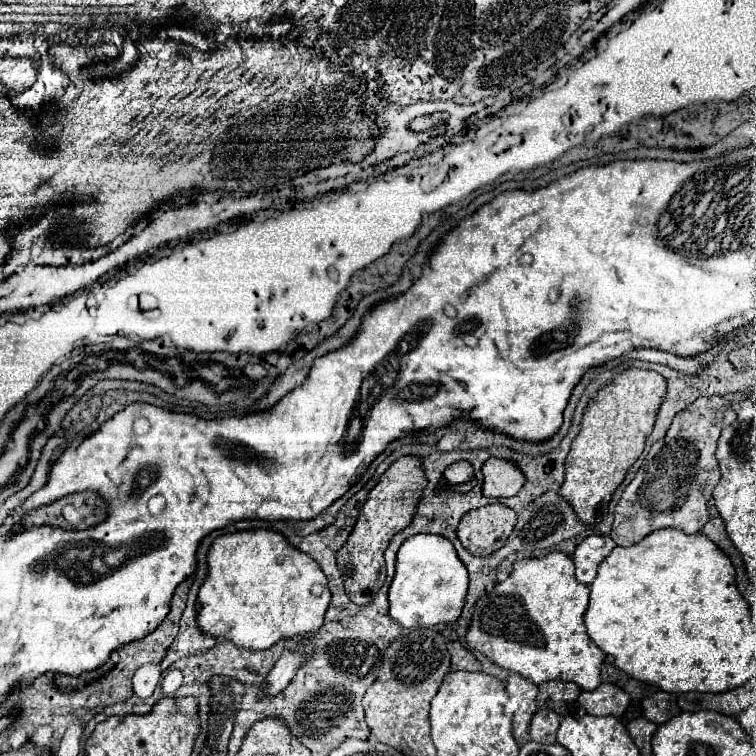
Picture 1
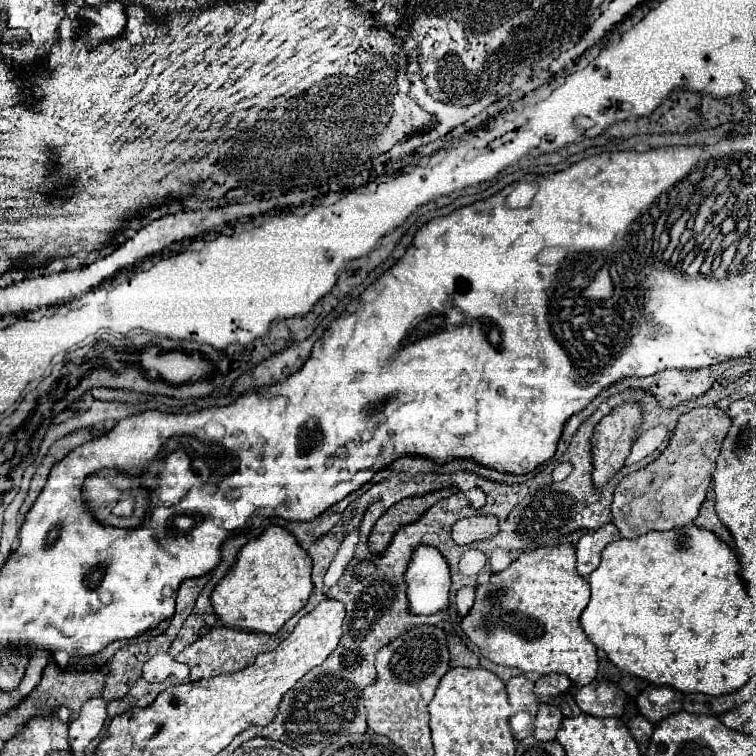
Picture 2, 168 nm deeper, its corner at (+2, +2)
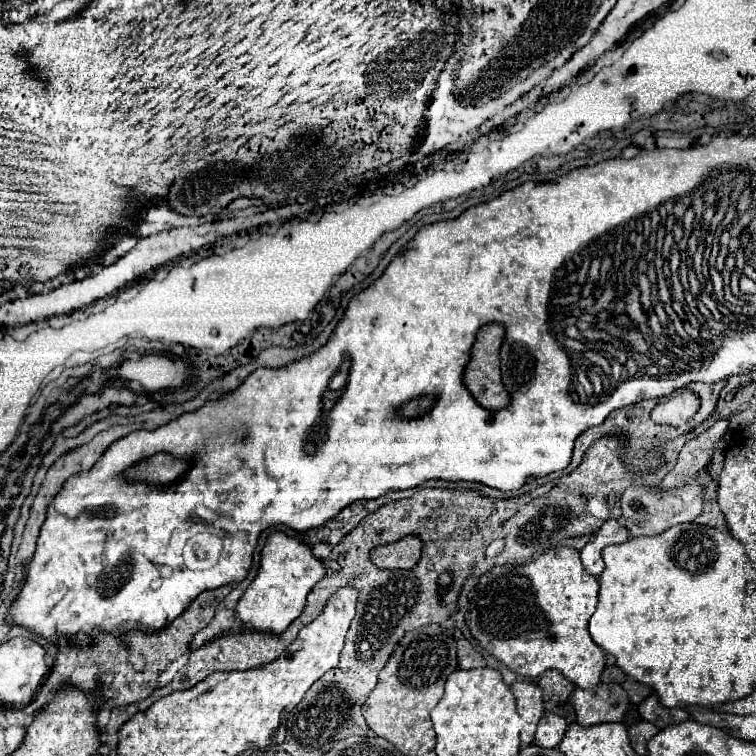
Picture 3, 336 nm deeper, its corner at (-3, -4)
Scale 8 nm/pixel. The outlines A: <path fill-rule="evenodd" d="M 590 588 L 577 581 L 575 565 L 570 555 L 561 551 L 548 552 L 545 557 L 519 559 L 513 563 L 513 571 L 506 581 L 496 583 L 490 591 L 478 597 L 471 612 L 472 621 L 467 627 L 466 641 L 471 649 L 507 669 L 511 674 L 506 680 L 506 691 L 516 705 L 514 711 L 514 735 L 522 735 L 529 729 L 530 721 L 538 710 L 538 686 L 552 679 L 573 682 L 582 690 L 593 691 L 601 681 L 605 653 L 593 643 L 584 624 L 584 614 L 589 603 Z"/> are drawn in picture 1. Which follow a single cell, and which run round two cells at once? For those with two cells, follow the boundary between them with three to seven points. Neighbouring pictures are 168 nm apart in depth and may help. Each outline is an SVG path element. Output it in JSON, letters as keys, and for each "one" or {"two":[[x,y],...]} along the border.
{"A":{"two":[[511,672],[517,672],[536,685]]}}

